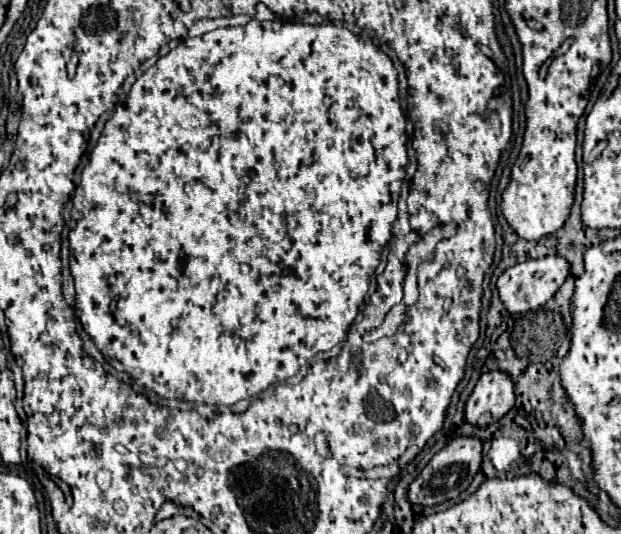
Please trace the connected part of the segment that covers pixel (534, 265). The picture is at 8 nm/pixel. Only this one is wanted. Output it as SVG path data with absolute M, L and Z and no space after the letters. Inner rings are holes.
M551 255L543 259L533 259L525 263L517 263L515 267L509 267L497 281L499 297L509 313L525 313L525 311L535 311L543 303L547 303L555 291L565 283L567 271L571 271L571 263L563 259L561 255Z

